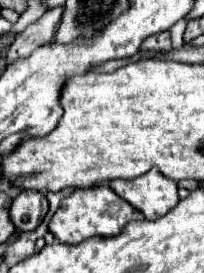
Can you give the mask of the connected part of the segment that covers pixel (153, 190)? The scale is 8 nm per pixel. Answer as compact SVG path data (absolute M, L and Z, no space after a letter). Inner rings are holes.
M157 168L133 180L111 180L109 186L133 208L143 212L147 220L165 216L179 202L177 184L167 176L161 176Z

